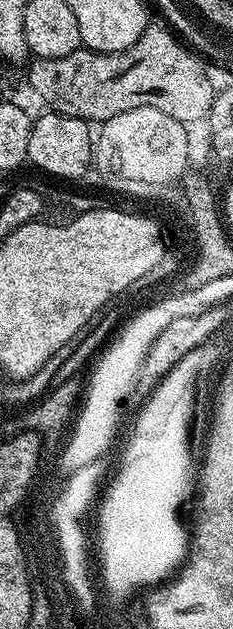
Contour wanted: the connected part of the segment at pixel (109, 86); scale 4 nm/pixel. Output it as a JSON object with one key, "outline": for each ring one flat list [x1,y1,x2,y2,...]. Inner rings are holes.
{"outline":[[148,25,124,51,89,51,80,49,69,53,69,57,57,57,56,59,30,60,31,68,27,71,27,79,31,87,48,103,52,112,78,119,86,119,92,124,102,124,104,119,117,117,117,113,125,113,129,109,141,109,152,107,161,109,161,113,169,113,177,121,185,124,187,121,196,120,205,115,207,105,210,102,210,87,207,78,211,72,199,68,195,62,194,53,187,45,177,38,170,26,155,27]]}

